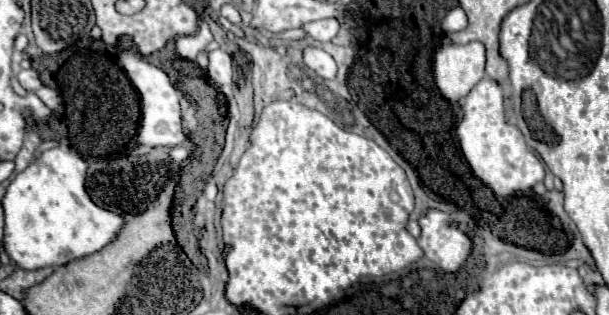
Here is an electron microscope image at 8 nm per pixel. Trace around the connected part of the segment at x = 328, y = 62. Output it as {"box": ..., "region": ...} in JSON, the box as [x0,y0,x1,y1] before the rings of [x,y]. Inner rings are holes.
{"box":[303,45,337,79],"region":[[[307,45],[303,59],[305,59],[305,65],[311,71],[315,71],[317,77],[321,77],[321,79],[335,79],[337,77],[337,63],[327,51],[313,47],[313,45]]]}

